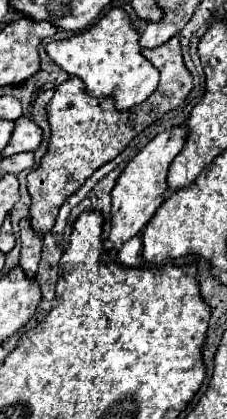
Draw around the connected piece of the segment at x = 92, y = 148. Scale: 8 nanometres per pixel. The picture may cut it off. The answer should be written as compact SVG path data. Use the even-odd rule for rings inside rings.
M177 37L155 49L143 49L143 55L159 69L161 81L159 87L139 107L119 111L115 109L113 97L93 101L85 95L79 77L69 77L57 87L53 99L47 105L47 117L51 125L49 151L41 159L39 167L27 175L27 189L31 195L31 225L37 233L51 231L57 211L67 201L67 197L71 197L101 165L115 159L135 135L139 135L145 127L161 119L167 111L179 107L193 89L193 77L183 63Z

